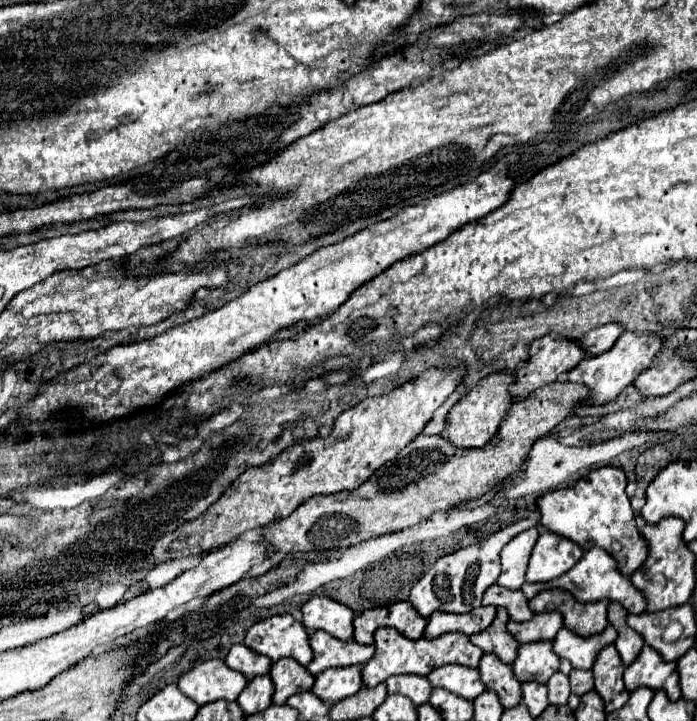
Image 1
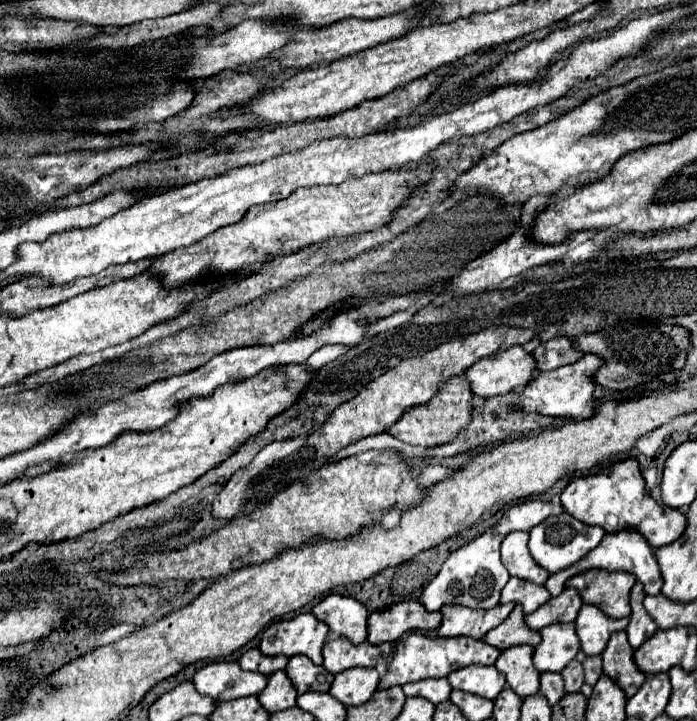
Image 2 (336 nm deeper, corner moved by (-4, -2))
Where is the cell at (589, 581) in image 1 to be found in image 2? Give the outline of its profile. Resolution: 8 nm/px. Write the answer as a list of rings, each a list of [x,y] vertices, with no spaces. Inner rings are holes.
[[[621,530],[621,532],[615,532],[615,534],[605,534],[603,542],[599,542],[599,546],[595,550],[591,550],[591,554],[587,554],[587,558],[583,558],[583,562],[575,562],[575,566],[569,566],[567,570],[559,570],[559,574],[551,574],[549,580],[545,582],[545,588],[551,592],[551,596],[557,596],[557,594],[563,592],[565,582],[571,576],[585,572],[585,570],[591,570],[591,568],[609,570],[609,572],[615,572],[615,570],[631,572],[631,574],[637,576],[637,580],[643,584],[645,592],[651,594],[651,596],[659,594],[661,586],[663,586],[661,572],[659,572],[659,566],[657,566],[657,560],[655,560],[655,554],[653,554],[653,548],[649,546],[649,542],[639,532]]]

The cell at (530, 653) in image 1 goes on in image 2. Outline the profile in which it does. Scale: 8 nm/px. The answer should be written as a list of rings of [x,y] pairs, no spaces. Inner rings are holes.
[[[551,624],[541,630],[541,642],[535,648],[533,664],[539,672],[561,672],[579,652],[575,624]]]

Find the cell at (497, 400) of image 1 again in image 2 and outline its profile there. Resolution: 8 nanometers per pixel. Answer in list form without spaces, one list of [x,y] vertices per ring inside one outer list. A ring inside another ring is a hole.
[[[463,374],[451,376],[443,386],[439,386],[439,394],[435,394],[431,402],[405,410],[403,418],[399,418],[399,422],[395,422],[395,426],[391,426],[391,430],[387,432],[399,438],[401,442],[413,444],[413,446],[431,448],[431,446],[445,444],[453,440],[457,432],[471,422],[471,416],[469,416],[471,414],[471,396],[473,392],[469,390],[469,382],[465,380],[465,376]]]

